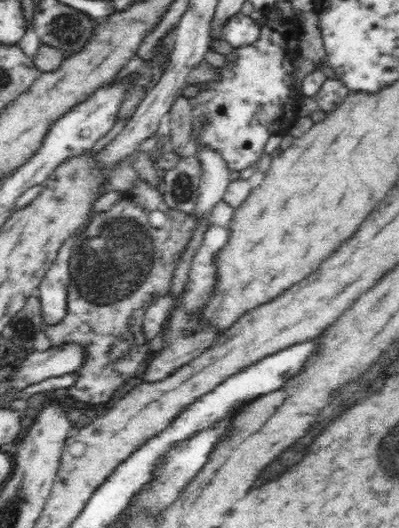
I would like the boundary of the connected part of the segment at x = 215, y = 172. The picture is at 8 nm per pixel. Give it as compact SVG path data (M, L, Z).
M204 148L203 150L196 150L195 156L200 160L201 166L202 166L202 175L200 176L200 183L199 183L199 195L198 200L196 200L196 205L194 205L194 211L190 211L191 213L194 212L194 216L200 218L200 221L202 219L205 219L209 217L209 213L212 211L212 208L219 202L223 200L223 196L225 195L226 189L228 189L228 185L230 185L230 182L232 178L234 177L232 173L230 173L230 170L228 170L228 166L226 166L226 162L220 157L220 154L218 152L214 152L214 150L206 150Z

